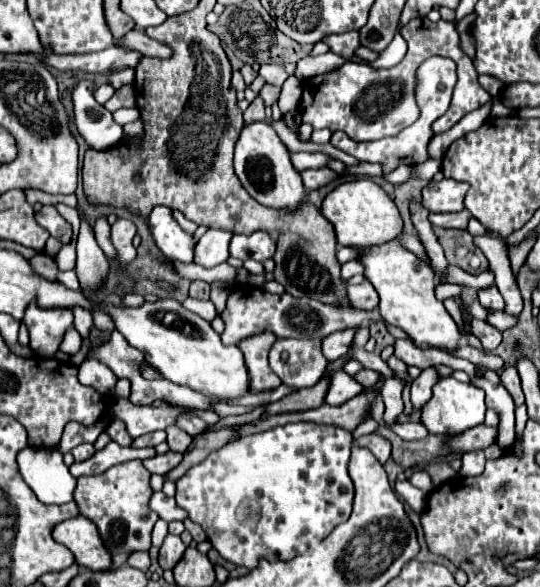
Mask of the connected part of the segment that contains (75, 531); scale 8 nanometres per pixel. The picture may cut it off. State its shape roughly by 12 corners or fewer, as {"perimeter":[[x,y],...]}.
{"perimeter":[[83,516],[53,526],[79,566],[111,568],[97,526]]}

